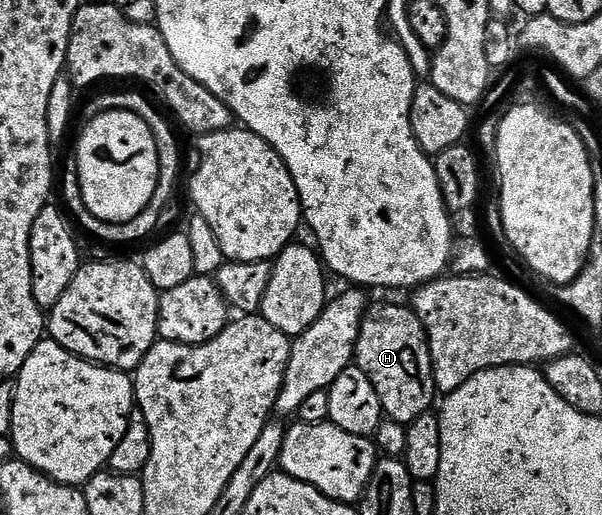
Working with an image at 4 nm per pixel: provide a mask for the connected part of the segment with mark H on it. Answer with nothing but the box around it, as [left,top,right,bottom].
[352,305,422,423]

